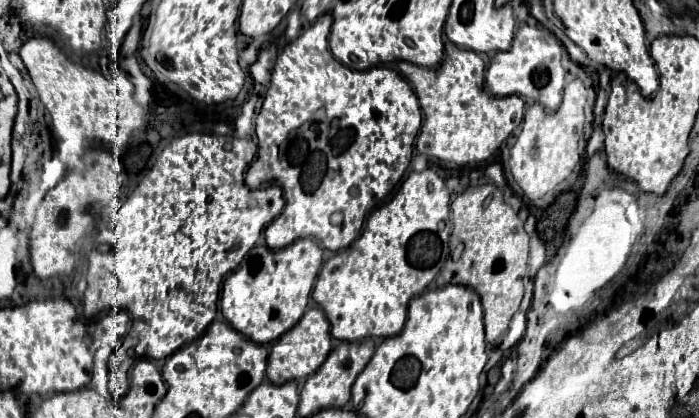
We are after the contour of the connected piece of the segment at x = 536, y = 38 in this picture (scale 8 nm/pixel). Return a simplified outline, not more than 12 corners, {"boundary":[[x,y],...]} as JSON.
{"boundary":[[522,25],[492,57],[486,87],[554,111],[566,71],[562,43]]}

